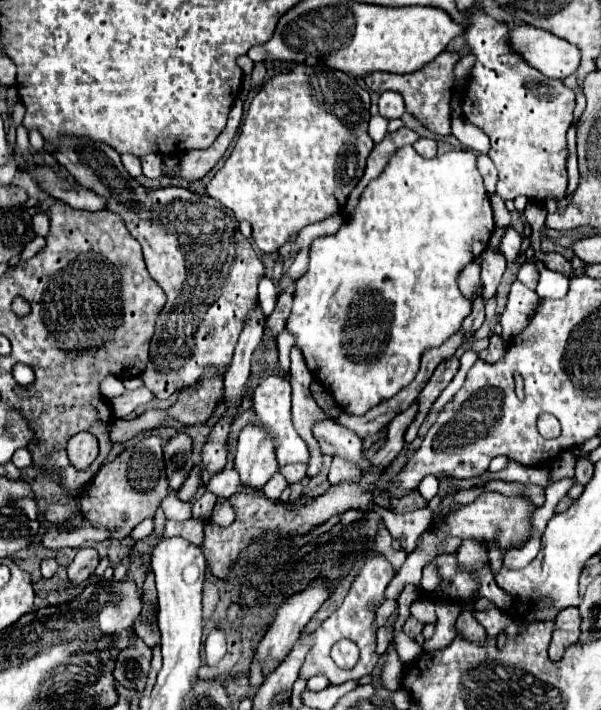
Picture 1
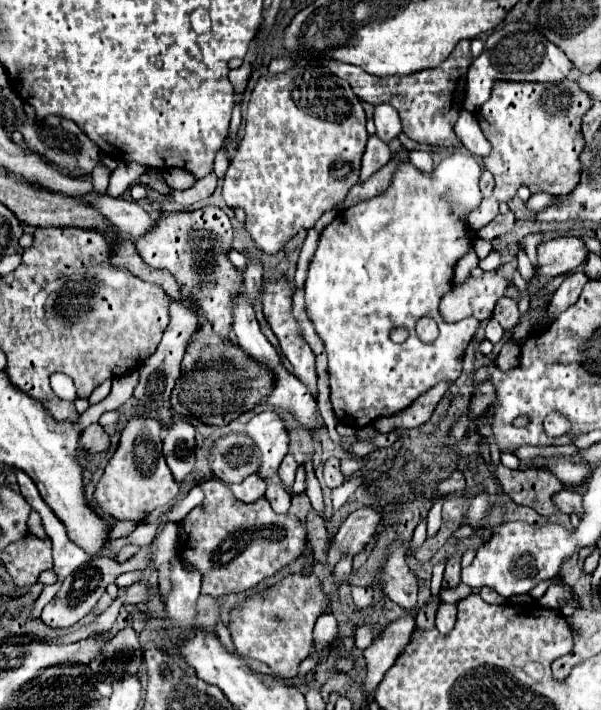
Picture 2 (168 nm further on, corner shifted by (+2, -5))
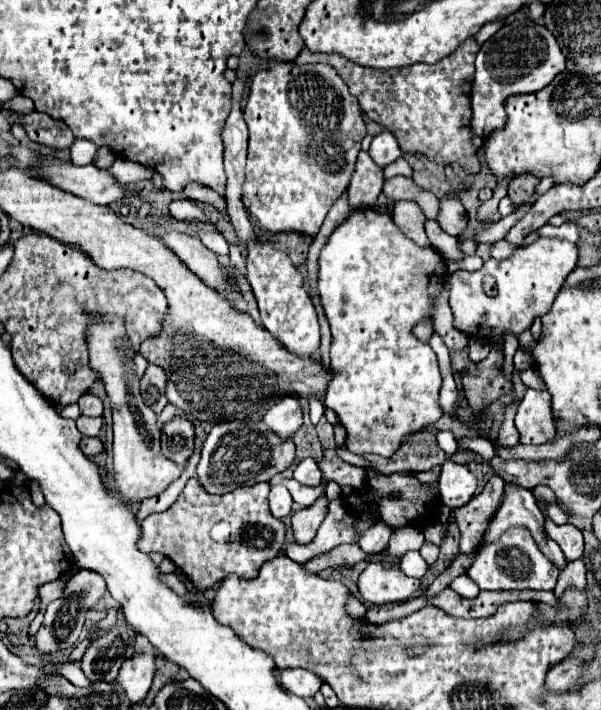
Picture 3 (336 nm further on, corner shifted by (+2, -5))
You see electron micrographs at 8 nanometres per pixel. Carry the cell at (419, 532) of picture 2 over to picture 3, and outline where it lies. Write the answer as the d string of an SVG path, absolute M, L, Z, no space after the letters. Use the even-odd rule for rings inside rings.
M406 552L404 558L402 558L402 562L400 562L400 568L402 568L402 572L408 574L408 576L422 578L424 572L426 572L426 568L428 568L428 564L426 564L426 560L422 558L420 552Z

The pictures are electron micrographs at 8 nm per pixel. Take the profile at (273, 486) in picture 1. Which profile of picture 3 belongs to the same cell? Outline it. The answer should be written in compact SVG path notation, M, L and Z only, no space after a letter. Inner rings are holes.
M272 486L270 490L270 512L276 518L284 518L288 514L292 514L292 496L284 486Z

